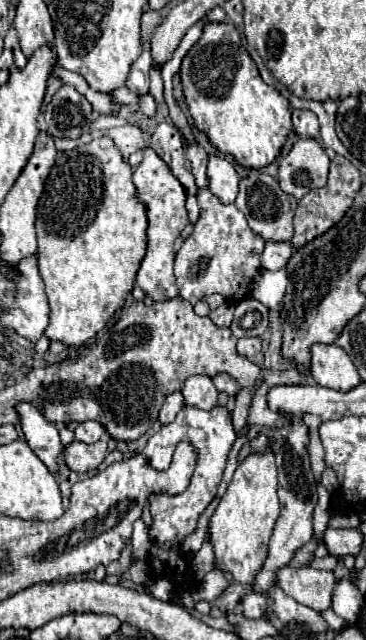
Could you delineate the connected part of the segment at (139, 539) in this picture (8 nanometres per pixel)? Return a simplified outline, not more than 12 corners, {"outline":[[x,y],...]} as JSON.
{"outline":[[142,519],[134,523],[132,557],[146,559],[148,537]]}

